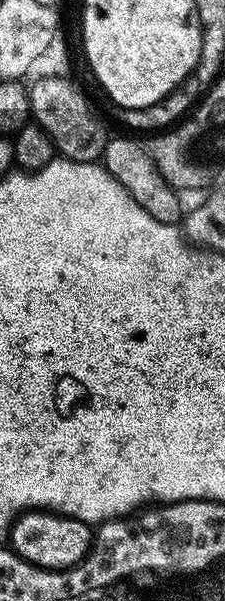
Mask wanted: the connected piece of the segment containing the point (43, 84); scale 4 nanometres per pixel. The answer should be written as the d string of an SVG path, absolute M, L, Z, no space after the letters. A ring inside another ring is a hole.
M35 78L29 84L30 115L33 122L44 128L48 137L53 141L59 156L71 159L77 163L92 163L101 160L108 132L104 124L98 120L92 104L86 100L86 95L70 79Z

